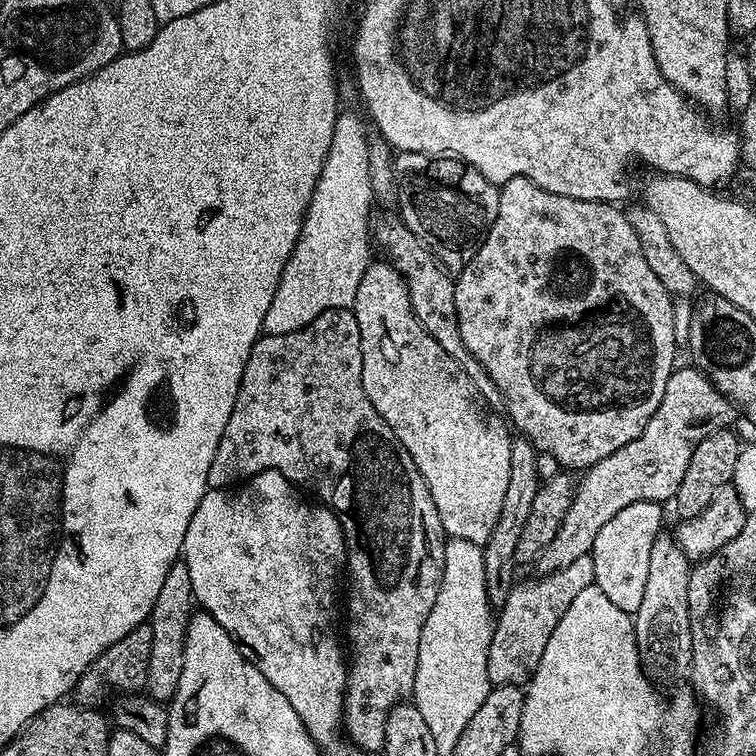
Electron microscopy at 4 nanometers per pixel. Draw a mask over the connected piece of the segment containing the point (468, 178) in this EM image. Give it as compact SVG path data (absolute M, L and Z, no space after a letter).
M400 152L395 157L399 219L439 258L449 273L460 273L478 254L488 227L498 214L500 189L478 169L456 156Z

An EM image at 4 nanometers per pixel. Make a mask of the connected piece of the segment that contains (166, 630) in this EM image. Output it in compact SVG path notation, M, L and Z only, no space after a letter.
M183 562L170 566L170 574L162 582L162 591L152 607L150 623L154 643L150 646L150 666L146 674L146 692L153 700L171 702L178 690L178 678L182 678L182 658L186 630L194 611L194 597L190 586L190 570Z

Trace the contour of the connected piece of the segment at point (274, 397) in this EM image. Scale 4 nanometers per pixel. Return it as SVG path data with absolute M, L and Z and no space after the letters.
M339 308L338 310L330 310L318 314L318 318L314 318L314 322L310 322L302 330L294 330L290 334L278 334L270 336L267 334L261 335L257 340L256 345L250 350L250 358L246 362L246 370L242 370L242 382L238 390L238 398L234 402L234 410L230 410L230 422L226 422L226 430L222 434L222 442L218 442L218 450L214 454L214 462L210 466L210 474L208 475L209 488L227 488L229 486L239 485L241 482L248 479L249 476L257 476L259 472L266 470L274 470L281 472L287 478L288 483L299 486L301 489L309 488L313 492L311 495L315 497L319 503L329 507L336 513L336 517L340 520L340 525L344 531L344 551L346 553L346 576L348 572L348 640L346 636L346 644L350 649L350 659L347 661L346 667L348 670L348 685L344 687L344 721L342 723L343 731L346 733L347 739L351 741L356 748L364 754L369 752L379 753L384 746L386 738L386 722L387 716L391 714L391 710L397 704L407 701L412 694L414 686L414 674L418 670L418 642L422 638L422 626L426 626L426 618L430 618L430 610L434 610L434 598L438 598L438 590L442 586L442 574L444 573L444 546L446 543L446 533L442 522L438 518L438 510L434 506L434 498L430 498L430 490L426 486L426 482L422 478L422 474L418 470L418 466L414 466L414 458L410 458L410 454L402 446L402 442L398 442L398 438L394 434L394 430L390 430L390 426L378 414L378 410L374 410L374 406L370 402L370 398L366 394L366 390L362 384L362 342L360 341L360 331L358 330L358 318L351 310Z

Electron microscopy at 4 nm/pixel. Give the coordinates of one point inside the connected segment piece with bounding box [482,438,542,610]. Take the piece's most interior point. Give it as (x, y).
(500, 550)

